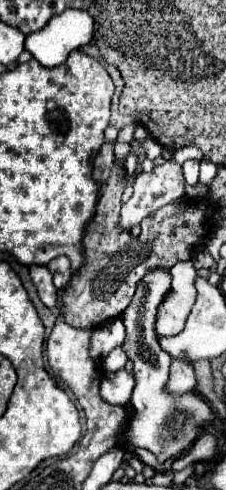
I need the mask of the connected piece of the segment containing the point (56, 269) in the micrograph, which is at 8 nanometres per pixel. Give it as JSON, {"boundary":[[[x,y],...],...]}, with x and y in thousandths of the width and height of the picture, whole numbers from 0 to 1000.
{"boundary":[[[257,524],[257,529],[230,529],[212,541],[204,541],[239,565],[239,586],[248,590],[283,590],[319,565],[319,549],[310,549],[310,533],[292,524]]]}

